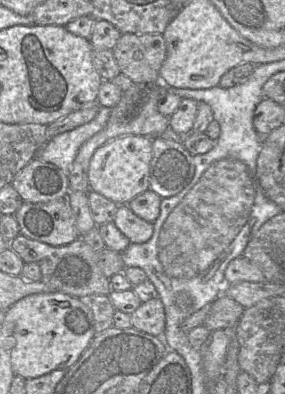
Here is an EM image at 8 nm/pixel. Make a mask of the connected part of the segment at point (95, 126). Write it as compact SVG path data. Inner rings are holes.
M101 106L92 121L49 139L37 157L59 167L68 176L80 147L106 125L110 112L111 108Z

